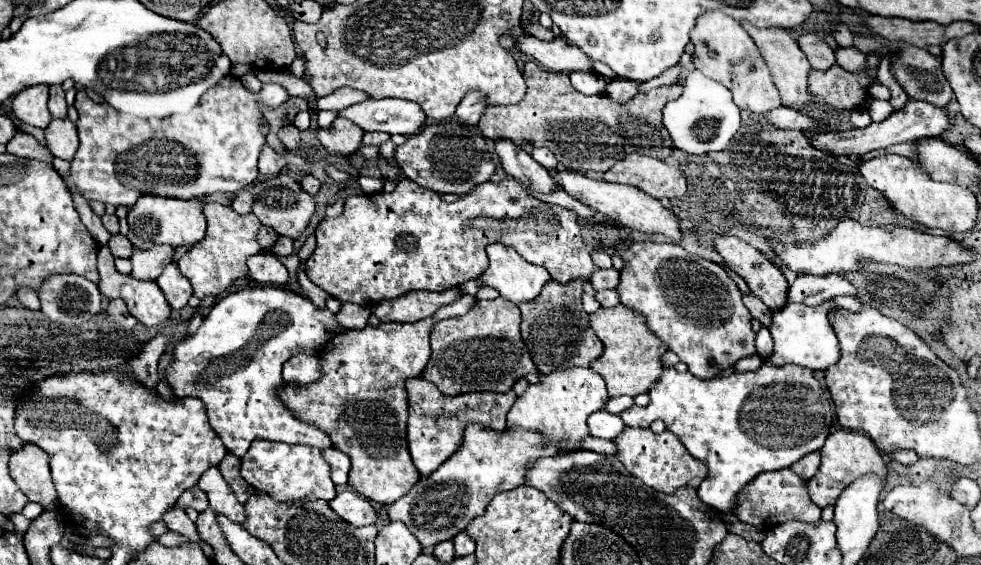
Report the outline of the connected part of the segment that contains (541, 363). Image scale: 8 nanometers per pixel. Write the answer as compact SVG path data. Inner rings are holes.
M554 279L548 281L548 285L542 287L540 295L536 299L532 299L532 303L520 303L520 311L522 311L522 339L528 347L528 353L536 365L536 369L540 373L552 373L552 371L562 371L562 369L570 369L570 367L588 367L594 359L598 359L602 355L602 341L594 335L594 331L590 329L588 323L588 313L582 309L582 289L584 289L584 281L572 281L572 283L554 283Z

